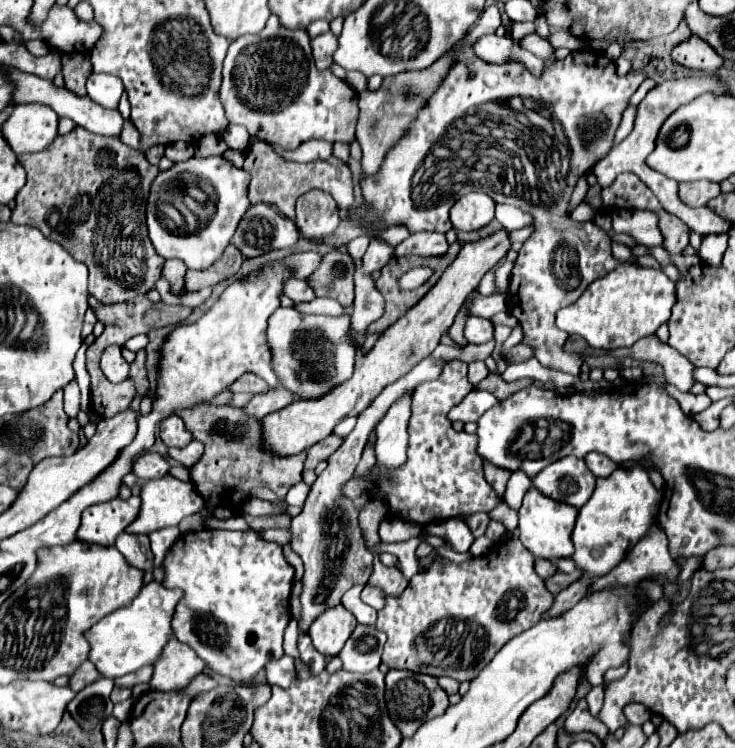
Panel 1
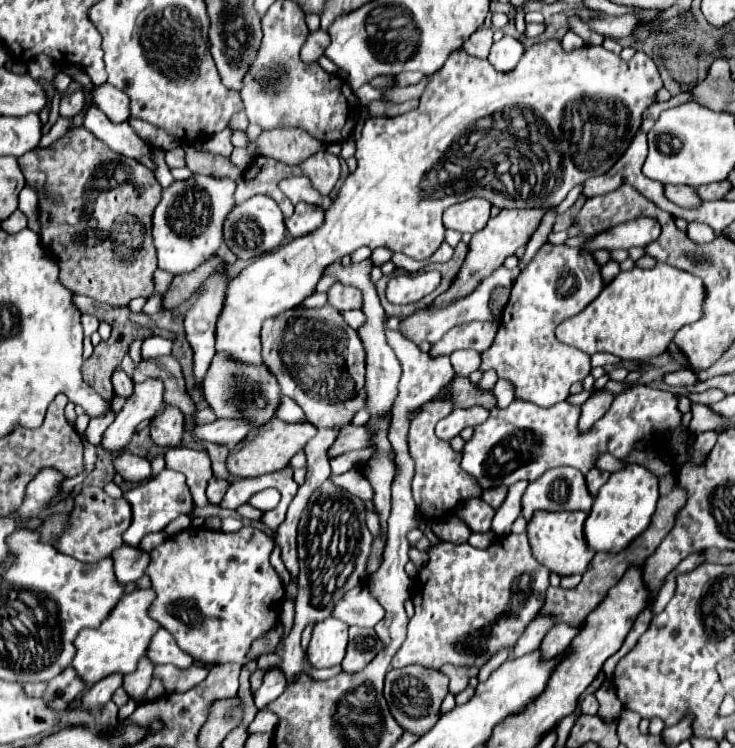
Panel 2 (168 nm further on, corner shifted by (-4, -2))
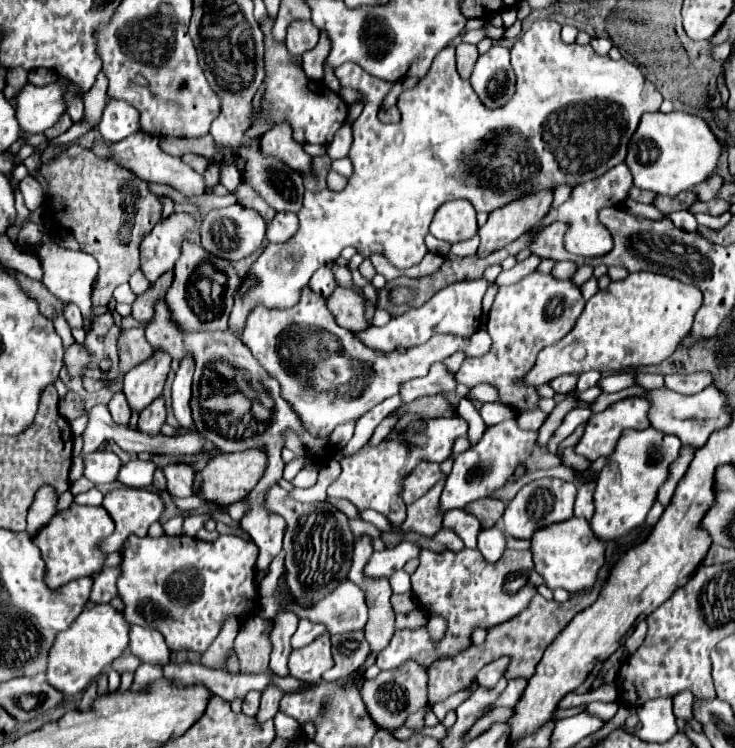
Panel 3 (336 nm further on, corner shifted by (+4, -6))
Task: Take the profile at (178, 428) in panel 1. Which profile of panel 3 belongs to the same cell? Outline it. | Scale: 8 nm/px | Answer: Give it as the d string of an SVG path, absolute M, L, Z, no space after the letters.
M156 398L156 402L152 402L152 406L148 406L148 410L144 410L144 414L140 414L138 418L138 430L148 434L148 436L156 436L160 434L160 428L166 424L166 406L164 406L164 398Z

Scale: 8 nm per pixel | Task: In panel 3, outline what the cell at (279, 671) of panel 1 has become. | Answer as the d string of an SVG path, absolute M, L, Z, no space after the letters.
M248 692L248 694L244 696L242 712L244 712L246 716L256 716L258 706L260 706L260 692Z

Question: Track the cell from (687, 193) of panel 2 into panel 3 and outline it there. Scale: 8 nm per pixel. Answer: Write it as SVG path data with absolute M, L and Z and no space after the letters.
M632 188L630 190L630 198L632 200L636 200L636 202L644 202L644 204L652 204L654 202L654 198L656 198L656 194L652 194L652 192L648 192L648 190L640 190L640 188Z

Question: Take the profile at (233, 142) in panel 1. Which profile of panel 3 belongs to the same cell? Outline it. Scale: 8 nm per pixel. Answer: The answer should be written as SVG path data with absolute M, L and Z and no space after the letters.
M228 164L228 166L220 168L220 184L224 188L228 188L230 192L236 190L236 186L240 184L240 180L242 180L242 176L240 176L240 172L238 172L238 168L234 164Z

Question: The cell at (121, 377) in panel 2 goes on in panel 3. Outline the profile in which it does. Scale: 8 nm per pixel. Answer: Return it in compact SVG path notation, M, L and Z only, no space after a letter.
M114 392L112 400L108 402L108 410L112 414L112 418L118 422L118 424L128 424L130 420L130 414L128 414L128 402L126 402L126 396L124 392Z

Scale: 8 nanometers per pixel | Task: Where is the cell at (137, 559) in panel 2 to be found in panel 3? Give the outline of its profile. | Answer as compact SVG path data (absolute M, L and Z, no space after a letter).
M108 566L100 574L96 574L94 576L94 586L92 586L90 600L92 602L98 602L98 604L110 602L118 594L116 582L118 582L120 574L122 574L122 568L120 566Z

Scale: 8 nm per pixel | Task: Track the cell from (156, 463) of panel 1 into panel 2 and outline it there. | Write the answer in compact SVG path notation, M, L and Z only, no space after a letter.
M120 452L114 458L114 470L128 482L140 482L150 478L150 462L146 458L140 458L128 452Z

